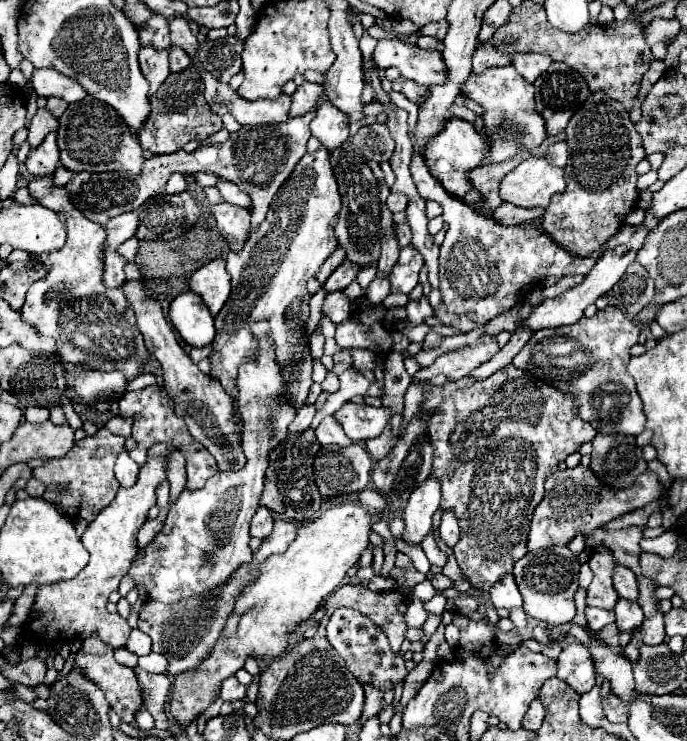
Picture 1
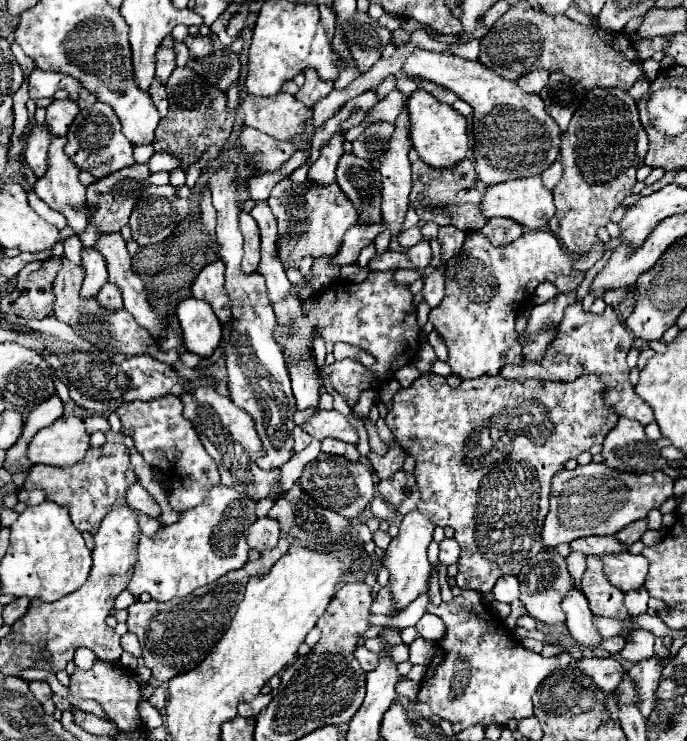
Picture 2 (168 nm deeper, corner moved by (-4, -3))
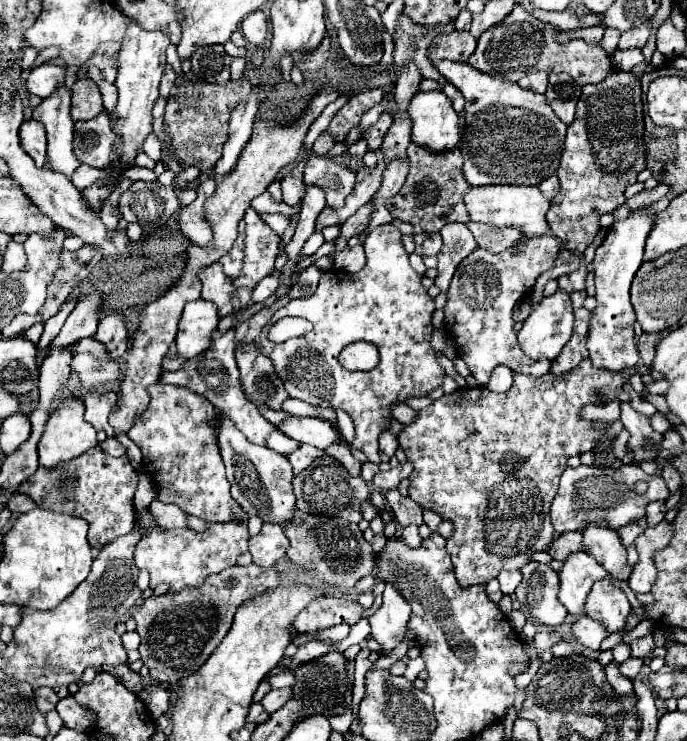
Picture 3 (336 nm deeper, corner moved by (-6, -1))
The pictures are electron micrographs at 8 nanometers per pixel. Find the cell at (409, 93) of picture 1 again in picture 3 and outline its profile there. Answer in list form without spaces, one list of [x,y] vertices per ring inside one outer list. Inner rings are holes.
[[[418,91],[412,97],[412,141],[428,151],[444,153],[460,141],[460,117],[442,91]]]

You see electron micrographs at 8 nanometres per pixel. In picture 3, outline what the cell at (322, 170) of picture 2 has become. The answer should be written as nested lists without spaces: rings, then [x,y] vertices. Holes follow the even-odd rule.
[[[306,185],[306,191],[304,191],[304,197],[302,197],[302,207],[300,207],[300,221],[298,221],[298,227],[296,227],[296,233],[292,237],[292,241],[286,245],[286,253],[288,253],[288,263],[282,267],[284,271],[284,277],[280,279],[280,289],[278,289],[278,297],[282,297],[284,293],[288,293],[290,285],[290,273],[292,269],[296,267],[296,261],[298,261],[298,253],[304,245],[304,241],[314,233],[314,223],[316,223],[316,217],[318,213],[324,209],[326,205],[326,197],[324,197],[324,191],[318,187],[318,185]]]

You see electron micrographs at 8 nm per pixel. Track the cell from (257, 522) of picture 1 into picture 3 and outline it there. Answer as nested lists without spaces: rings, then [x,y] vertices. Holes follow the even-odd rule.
[[[264,523],[262,531],[248,541],[248,549],[254,563],[260,567],[272,567],[288,549],[288,537],[276,523]]]

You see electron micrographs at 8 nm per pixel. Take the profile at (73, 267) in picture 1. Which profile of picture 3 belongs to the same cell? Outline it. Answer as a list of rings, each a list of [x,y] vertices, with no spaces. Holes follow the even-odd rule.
[[[62,87],[54,95],[46,97],[32,113],[36,121],[46,127],[48,135],[48,165],[52,171],[72,177],[82,165],[72,153],[74,123],[70,121],[70,91]]]

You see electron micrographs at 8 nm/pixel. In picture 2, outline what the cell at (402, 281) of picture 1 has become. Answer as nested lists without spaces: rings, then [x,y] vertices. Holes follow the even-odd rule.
[[[420,241],[418,245],[408,249],[408,259],[416,265],[416,267],[426,267],[432,259],[432,249],[428,241]]]

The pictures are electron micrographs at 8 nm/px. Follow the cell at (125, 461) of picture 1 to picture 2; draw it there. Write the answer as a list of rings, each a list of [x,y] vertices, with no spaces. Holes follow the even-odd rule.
[[[134,483],[134,485],[128,489],[126,499],[128,499],[128,505],[130,505],[130,507],[142,511],[144,515],[148,515],[148,517],[152,517],[152,519],[156,519],[156,521],[160,519],[160,513],[162,513],[160,505],[154,501],[154,497],[152,497],[140,483]]]

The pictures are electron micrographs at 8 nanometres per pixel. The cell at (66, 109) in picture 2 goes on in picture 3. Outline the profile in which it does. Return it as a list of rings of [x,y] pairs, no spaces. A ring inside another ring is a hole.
[[[76,81],[72,87],[72,107],[70,117],[72,121],[86,121],[102,113],[102,95],[94,81]]]

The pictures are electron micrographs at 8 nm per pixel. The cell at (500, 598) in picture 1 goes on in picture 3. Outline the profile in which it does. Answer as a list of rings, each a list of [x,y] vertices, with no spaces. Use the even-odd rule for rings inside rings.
[[[502,571],[498,575],[498,581],[500,581],[502,593],[512,595],[516,591],[516,587],[520,585],[520,581],[522,581],[522,573],[520,571]]]

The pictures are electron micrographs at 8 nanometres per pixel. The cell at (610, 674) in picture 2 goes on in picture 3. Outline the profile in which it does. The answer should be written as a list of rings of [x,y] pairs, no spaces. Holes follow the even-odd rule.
[[[630,657],[630,659],[626,659],[624,663],[620,663],[618,665],[618,669],[620,669],[620,673],[624,675],[624,677],[628,677],[628,679],[634,679],[638,673],[640,673],[640,669],[642,669],[642,661],[640,659],[636,659],[636,657]]]

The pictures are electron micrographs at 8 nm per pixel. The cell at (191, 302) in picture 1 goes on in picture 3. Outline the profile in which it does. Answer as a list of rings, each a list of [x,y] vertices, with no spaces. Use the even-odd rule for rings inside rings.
[[[198,299],[188,303],[178,323],[178,355],[190,359],[206,351],[212,345],[212,333],[218,329],[218,321],[218,309],[210,301]]]

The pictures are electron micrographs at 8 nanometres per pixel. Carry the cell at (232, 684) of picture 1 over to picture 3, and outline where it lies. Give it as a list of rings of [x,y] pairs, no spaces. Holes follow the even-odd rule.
[[[252,703],[252,707],[250,707],[250,713],[248,713],[248,721],[250,723],[262,723],[262,721],[266,721],[268,719],[268,713],[264,711],[264,707],[262,707],[262,703]]]

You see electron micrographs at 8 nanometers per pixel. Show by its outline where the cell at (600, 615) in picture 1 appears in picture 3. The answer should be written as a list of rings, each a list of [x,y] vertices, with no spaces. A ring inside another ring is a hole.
[[[582,615],[580,619],[576,619],[576,623],[572,625],[572,635],[576,637],[576,641],[584,647],[584,649],[598,649],[600,643],[608,637],[608,631],[604,629],[604,625],[600,621],[594,621],[592,617]]]

